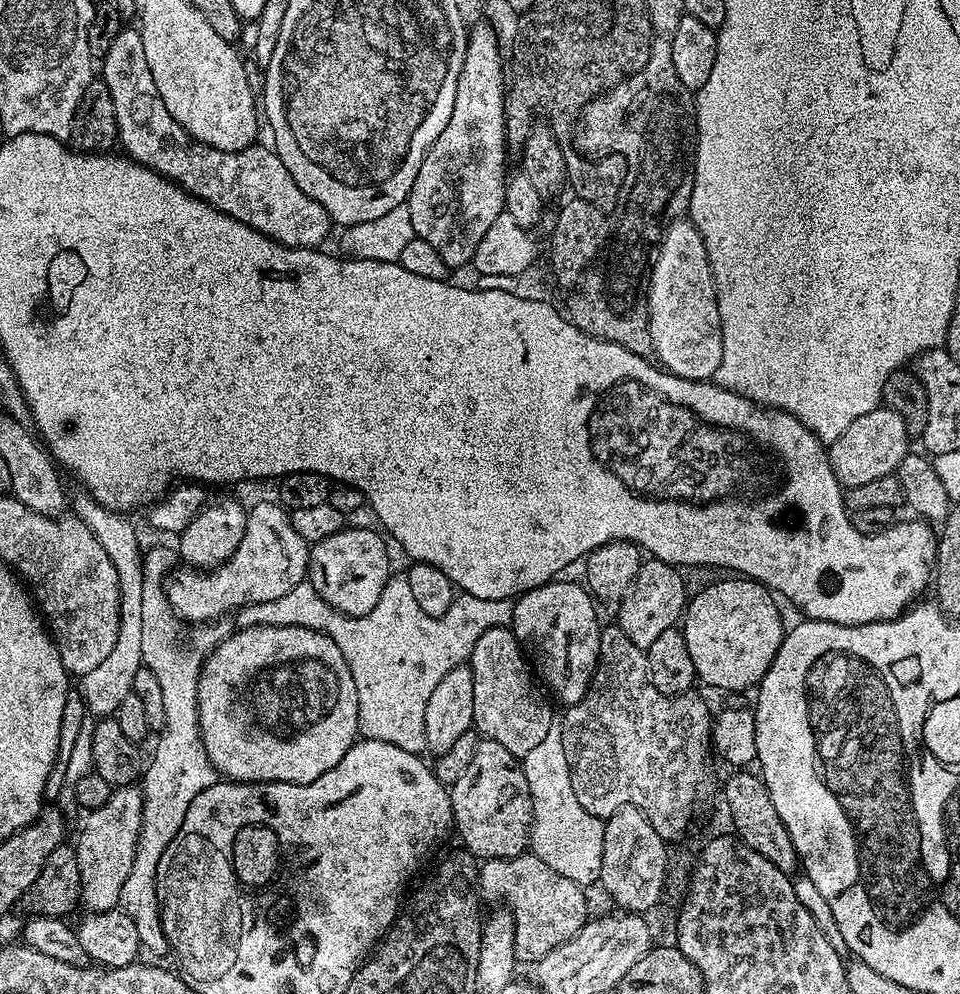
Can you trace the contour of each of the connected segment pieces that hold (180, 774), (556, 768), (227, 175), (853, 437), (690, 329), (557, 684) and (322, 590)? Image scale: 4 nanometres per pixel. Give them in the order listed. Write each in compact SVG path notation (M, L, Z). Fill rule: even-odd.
M152 548L144 552L144 573L142 574L142 650L144 651L143 667L158 678L162 689L162 699L166 705L166 722L159 733L160 741L156 744L156 753L152 756L152 765L147 765L142 780L148 785L143 785L144 809L142 810L142 826L136 843L134 854L134 866L130 866L130 874L126 878L126 886L122 886L119 907L134 922L138 930L138 938L145 949L148 948L154 955L160 956L163 952L169 951L168 939L162 930L160 921L160 907L156 897L156 875L158 874L158 862L162 854L166 854L166 846L178 834L182 826L182 818L186 818L186 810L190 810L190 802L202 794L211 784L217 783L218 773L210 762L210 758L204 749L204 743L200 737L200 723L198 722L198 682L200 681L200 669L202 667L202 652L200 648L207 649L215 645L226 636L232 635L234 628L227 619L221 618L211 626L200 626L196 633L189 640L179 644L181 621L178 619L175 610L170 606L168 594L165 588L166 577L177 567L178 552L172 548Z
M553 722L546 738L524 756L522 763L532 799L531 855L542 858L550 870L570 878L570 882L595 885L602 870L604 825L601 817L585 810L578 794L574 794L559 723Z
M139 27L124 28L108 44L108 53L104 56L103 82L110 90L111 101L117 118L117 137L119 147L131 159L137 160L142 166L152 168L160 176L174 180L191 196L196 196L207 204L213 204L220 212L230 214L230 218L238 218L238 222L246 222L256 232L266 234L279 244L291 248L315 248L328 236L328 231L334 228L332 219L326 214L314 198L302 194L298 190L298 182L290 178L290 170L282 166L282 158L276 156L271 147L263 148L260 142L251 144L237 152L223 152L211 148L209 144L198 142L166 110L166 102L162 102L162 94L158 94L158 86L154 86L154 74L150 74L150 62L146 62L146 50L142 50L142 38Z
M886 407L870 410L870 414L862 414L862 418L854 418L846 431L833 444L827 445L828 461L838 478L841 489L863 486L878 478L895 473L897 466L910 451L910 437L906 430L906 422L894 410Z
M688 218L675 220L664 236L664 256L661 256L660 266L656 269L656 278L646 286L652 350L655 359L676 376L711 381L718 370L718 362L722 362L722 326L716 301L716 279L709 265L706 246L702 242L702 234Z
M564 579L551 580L515 597L510 627L530 657L539 679L552 687L553 694L564 706L571 706L586 695L592 684L596 663L600 661L602 624L596 621L598 604L588 588L583 583L571 584Z
M345 526L338 534L330 534L311 545L310 582L331 608L346 616L370 614L378 606L378 598L390 578L385 537L376 532Z

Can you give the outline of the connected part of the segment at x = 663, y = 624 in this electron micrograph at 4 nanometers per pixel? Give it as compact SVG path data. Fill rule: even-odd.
M655 558L643 561L637 576L633 580L624 598L619 601L620 620L618 627L634 642L634 646L647 649L665 630L677 627L681 623L690 599L690 592L684 589L684 580L680 577L679 567L667 564Z

